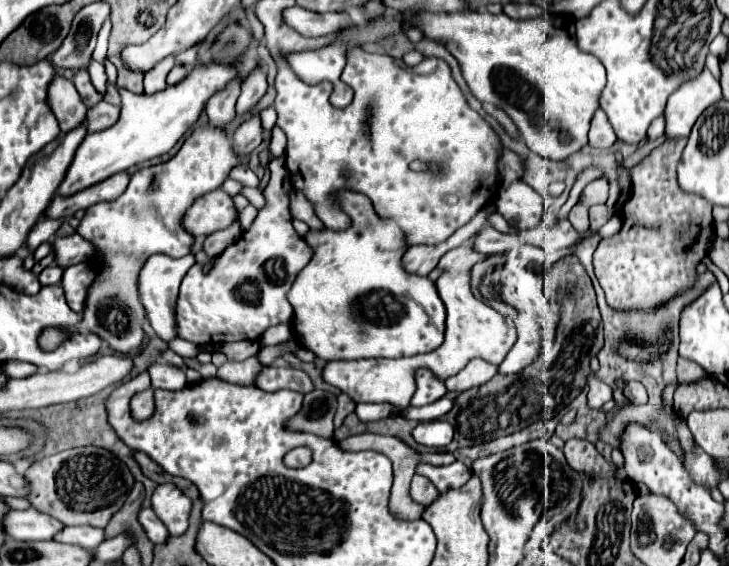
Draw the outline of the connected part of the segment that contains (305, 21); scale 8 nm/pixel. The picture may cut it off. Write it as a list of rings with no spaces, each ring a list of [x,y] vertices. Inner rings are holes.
[[[291,7],[283,11],[285,21],[291,23],[293,29],[297,29],[305,37],[323,37],[333,35],[339,31],[345,31],[347,27],[353,27],[349,15],[345,13],[313,13],[301,7]]]

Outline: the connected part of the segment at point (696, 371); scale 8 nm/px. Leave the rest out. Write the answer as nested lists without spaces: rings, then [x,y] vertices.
[[[679,357],[677,359],[677,383],[685,385],[685,383],[697,383],[701,379],[705,379],[707,373],[693,361]]]

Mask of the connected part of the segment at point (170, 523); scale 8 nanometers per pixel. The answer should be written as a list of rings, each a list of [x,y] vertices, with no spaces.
[[[173,483],[157,485],[151,497],[151,509],[163,521],[169,535],[181,535],[189,519],[189,497],[185,497]]]

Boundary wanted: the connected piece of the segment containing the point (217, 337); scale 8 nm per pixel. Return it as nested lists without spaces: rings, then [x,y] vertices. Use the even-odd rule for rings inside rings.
[[[273,159],[269,171],[271,181],[263,191],[265,207],[259,209],[251,227],[221,255],[211,259],[213,267],[209,271],[203,271],[203,267],[195,263],[183,277],[175,311],[175,327],[181,339],[195,345],[221,345],[241,339],[253,341],[259,339],[267,327],[291,319],[293,309],[285,299],[285,291],[289,291],[297,271],[305,267],[305,261],[311,259],[311,249],[291,225],[289,197],[283,191],[283,179],[287,177],[285,161]]]

